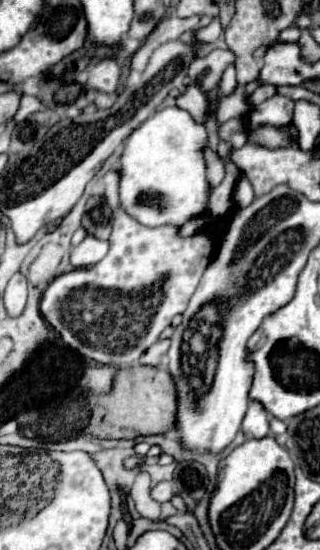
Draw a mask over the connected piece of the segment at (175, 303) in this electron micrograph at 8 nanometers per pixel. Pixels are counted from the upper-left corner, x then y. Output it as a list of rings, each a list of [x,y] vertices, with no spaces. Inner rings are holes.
[[[109,171],[103,175],[103,193],[101,197],[113,207],[113,233],[109,237],[111,249],[109,253],[89,269],[75,269],[65,275],[59,275],[41,297],[41,315],[45,321],[61,335],[61,339],[75,351],[79,351],[89,361],[99,365],[117,365],[131,367],[139,355],[159,341],[159,335],[165,327],[171,325],[171,319],[187,309],[187,303],[197,289],[197,283],[215,251],[215,239],[209,233],[177,237],[177,227],[145,227],[131,219],[121,207],[117,197],[117,181],[119,175]]]

